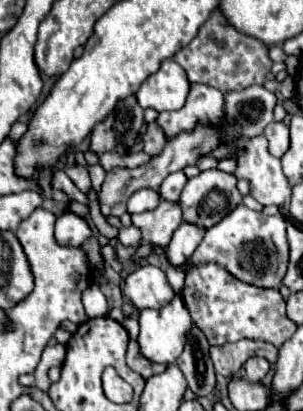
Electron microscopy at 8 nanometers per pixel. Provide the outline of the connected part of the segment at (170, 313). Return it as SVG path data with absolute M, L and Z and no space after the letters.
M175 295L169 305L161 309L143 309L139 345L141 353L155 363L175 363L183 353L187 333L193 325L189 309L181 295Z

